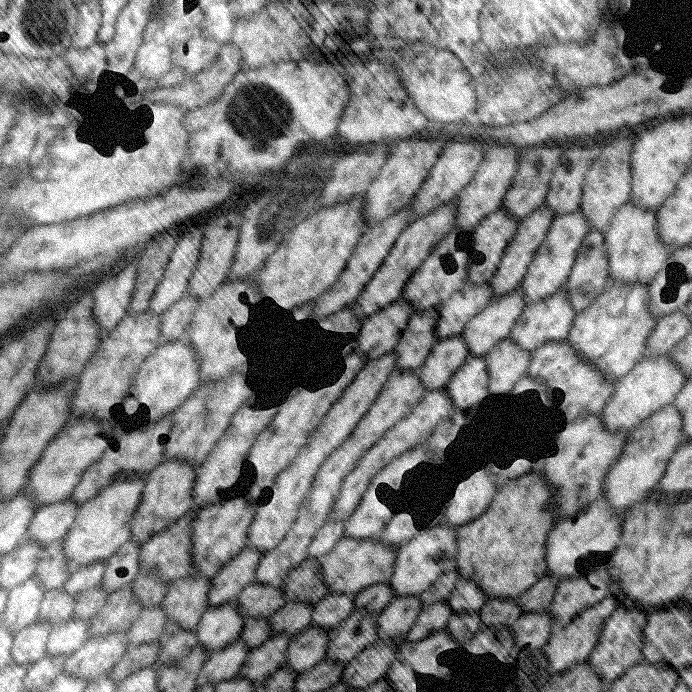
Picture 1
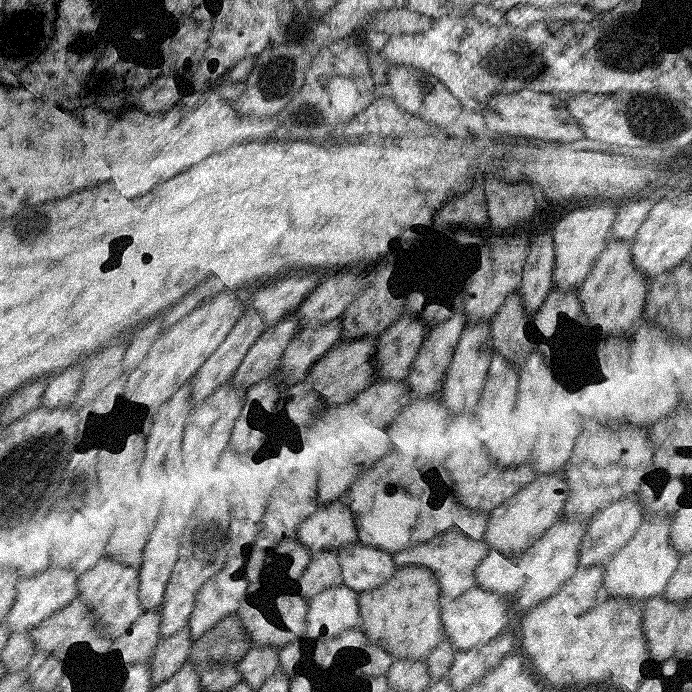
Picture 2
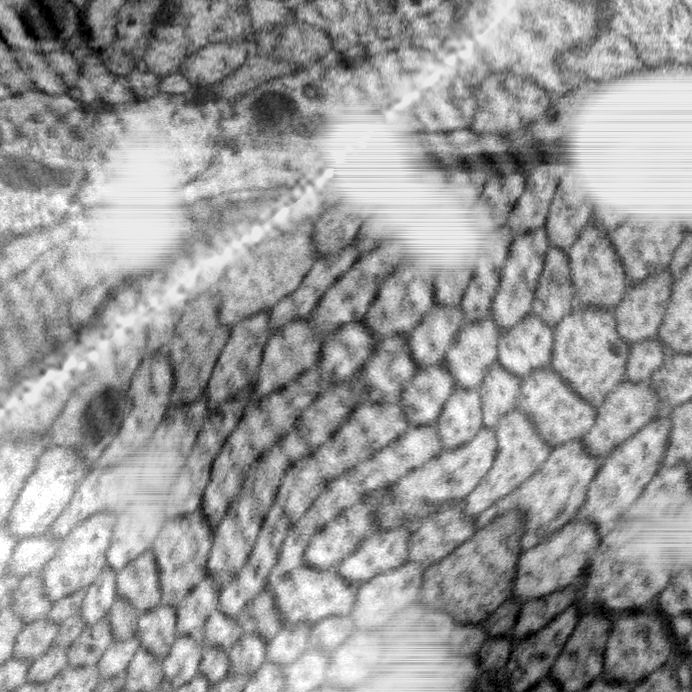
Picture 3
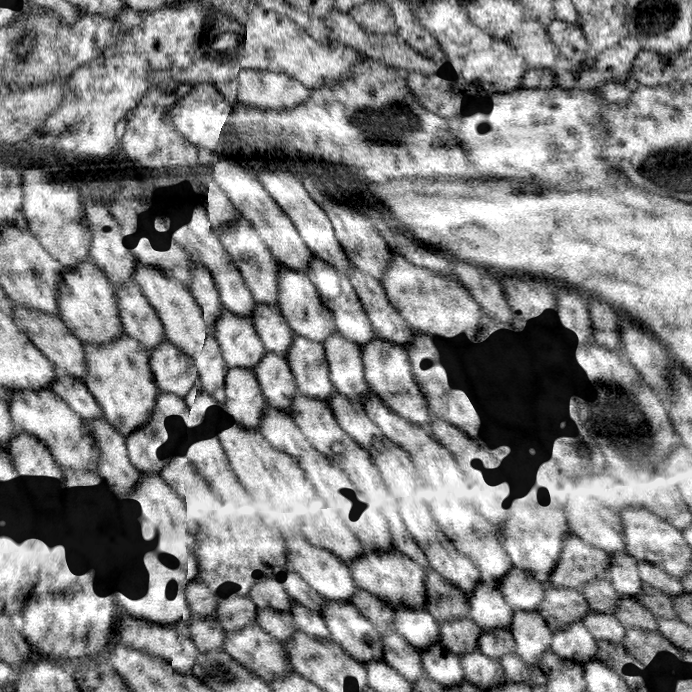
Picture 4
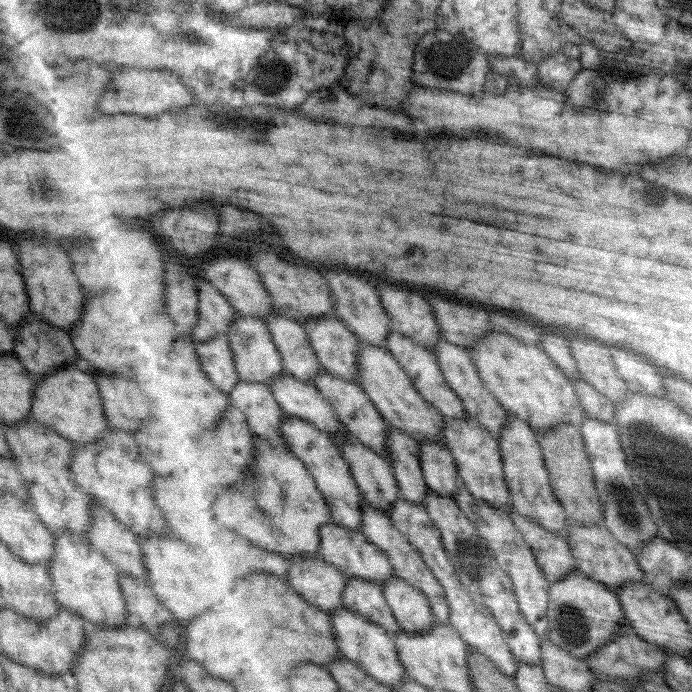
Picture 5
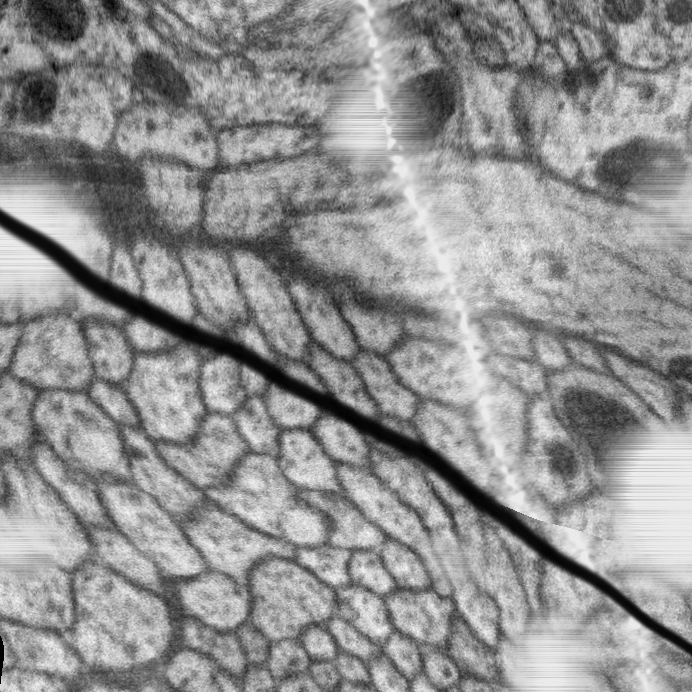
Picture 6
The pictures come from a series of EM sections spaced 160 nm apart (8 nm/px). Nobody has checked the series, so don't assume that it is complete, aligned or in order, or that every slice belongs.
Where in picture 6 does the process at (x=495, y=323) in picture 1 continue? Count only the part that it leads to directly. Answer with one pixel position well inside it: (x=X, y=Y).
(x=289, y=403)

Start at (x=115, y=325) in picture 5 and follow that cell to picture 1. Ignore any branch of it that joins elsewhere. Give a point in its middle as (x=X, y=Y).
(x=691, y=214)

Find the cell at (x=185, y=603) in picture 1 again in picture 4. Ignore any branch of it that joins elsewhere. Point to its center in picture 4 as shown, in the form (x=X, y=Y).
(x=562, y=607)

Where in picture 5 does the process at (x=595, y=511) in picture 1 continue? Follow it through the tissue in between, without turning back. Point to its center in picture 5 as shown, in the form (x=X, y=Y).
(x=221, y=641)

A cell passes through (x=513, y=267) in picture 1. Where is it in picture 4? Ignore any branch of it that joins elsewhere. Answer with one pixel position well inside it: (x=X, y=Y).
(x=234, y=295)

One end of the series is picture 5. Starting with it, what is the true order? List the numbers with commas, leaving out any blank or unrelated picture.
5, 2, 6, 4, 3, 1

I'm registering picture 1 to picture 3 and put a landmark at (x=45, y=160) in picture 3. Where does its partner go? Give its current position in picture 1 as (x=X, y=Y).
(x=30, y=169)

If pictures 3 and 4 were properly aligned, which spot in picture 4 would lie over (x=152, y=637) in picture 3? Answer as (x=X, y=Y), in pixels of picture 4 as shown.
(x=545, y=593)

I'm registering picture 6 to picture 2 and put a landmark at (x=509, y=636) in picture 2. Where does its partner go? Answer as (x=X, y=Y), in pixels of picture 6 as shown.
(x=204, y=636)

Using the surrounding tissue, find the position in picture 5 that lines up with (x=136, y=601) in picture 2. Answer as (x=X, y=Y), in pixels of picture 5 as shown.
(x=539, y=605)

